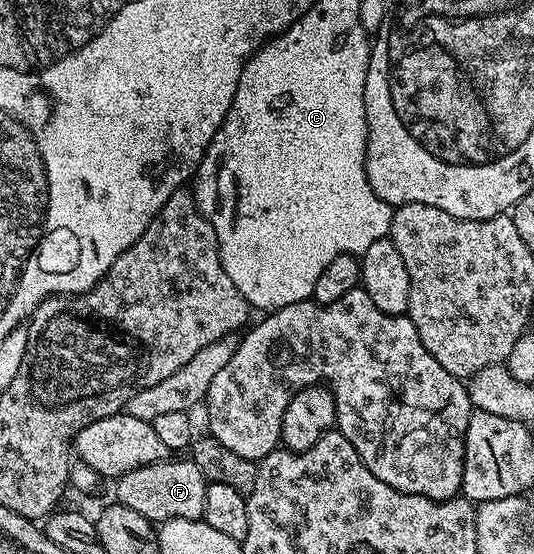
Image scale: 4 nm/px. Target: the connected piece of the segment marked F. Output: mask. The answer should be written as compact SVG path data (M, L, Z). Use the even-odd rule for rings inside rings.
M174 456L165 462L132 468L132 472L117 478L117 501L132 508L132 512L140 512L140 516L155 524L171 522L174 518L199 520L204 512L206 484L205 476L194 462L182 456Z

